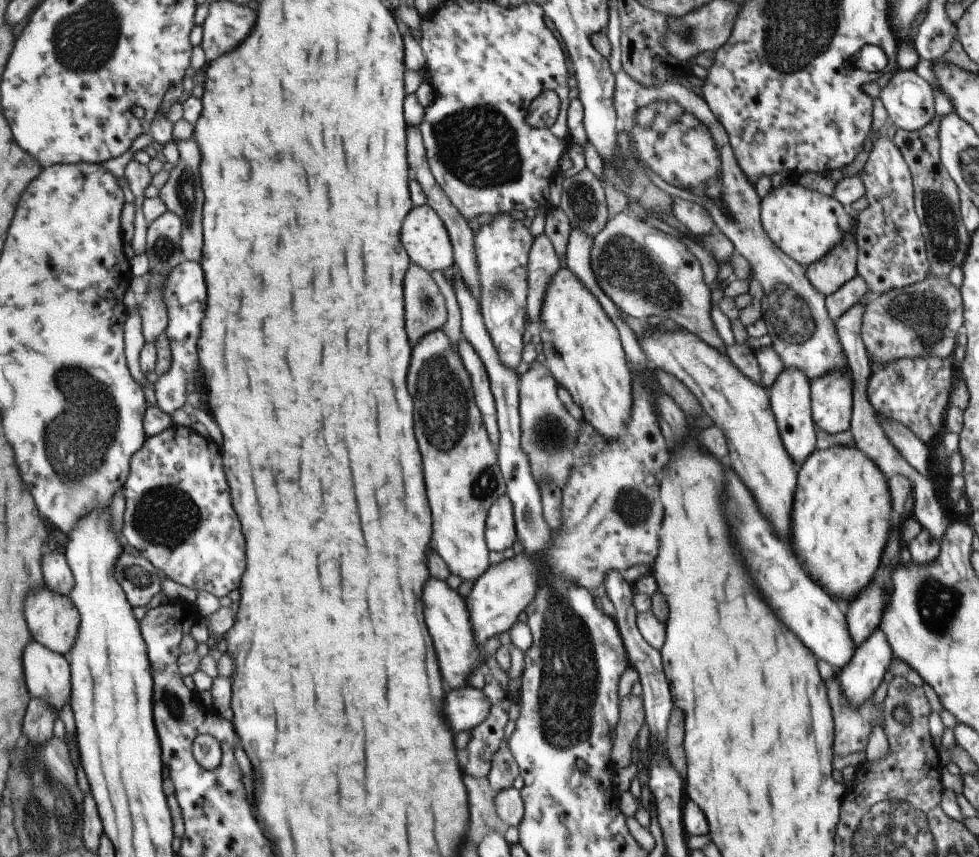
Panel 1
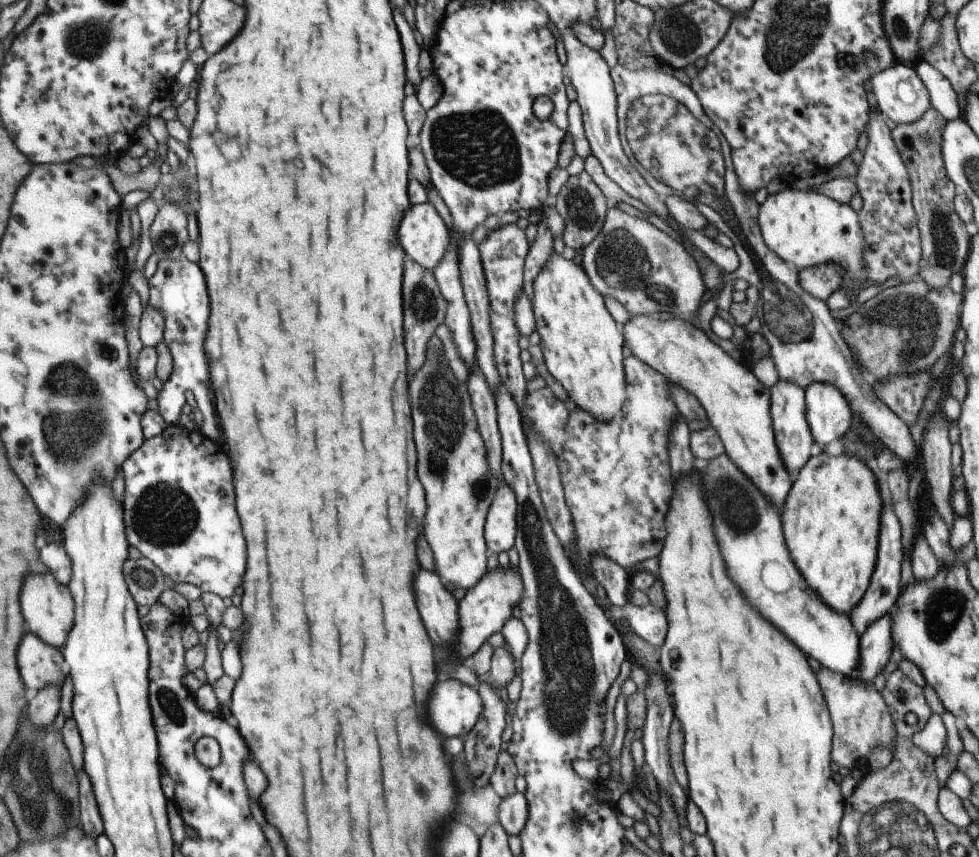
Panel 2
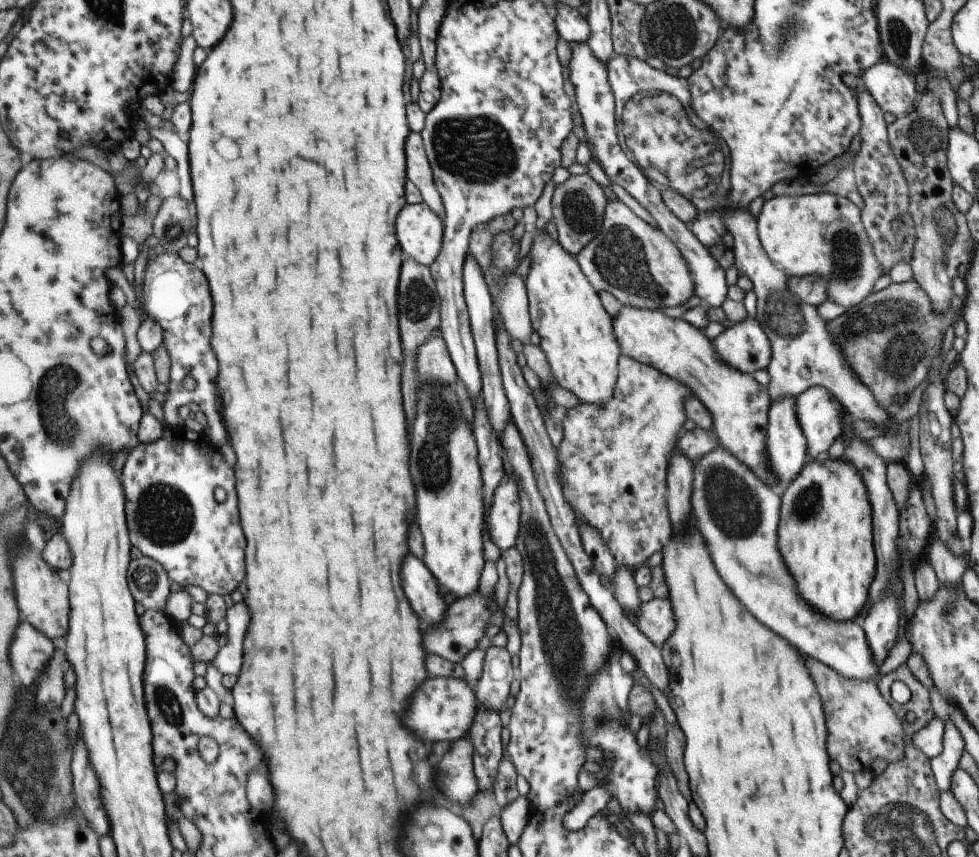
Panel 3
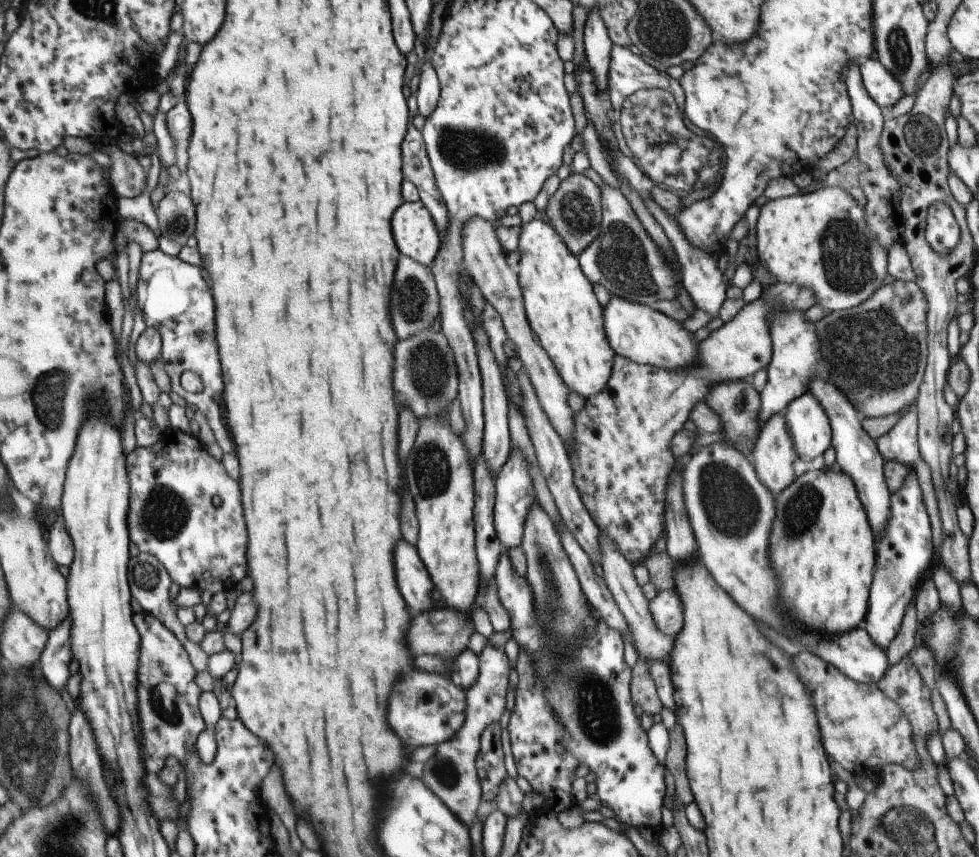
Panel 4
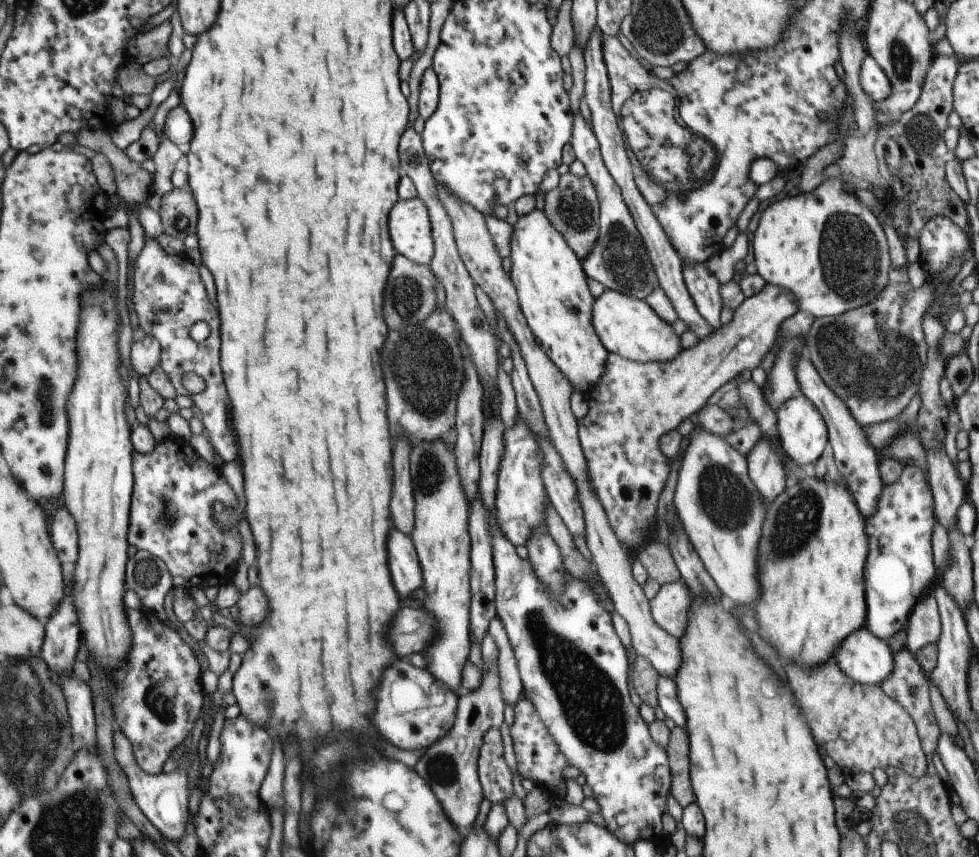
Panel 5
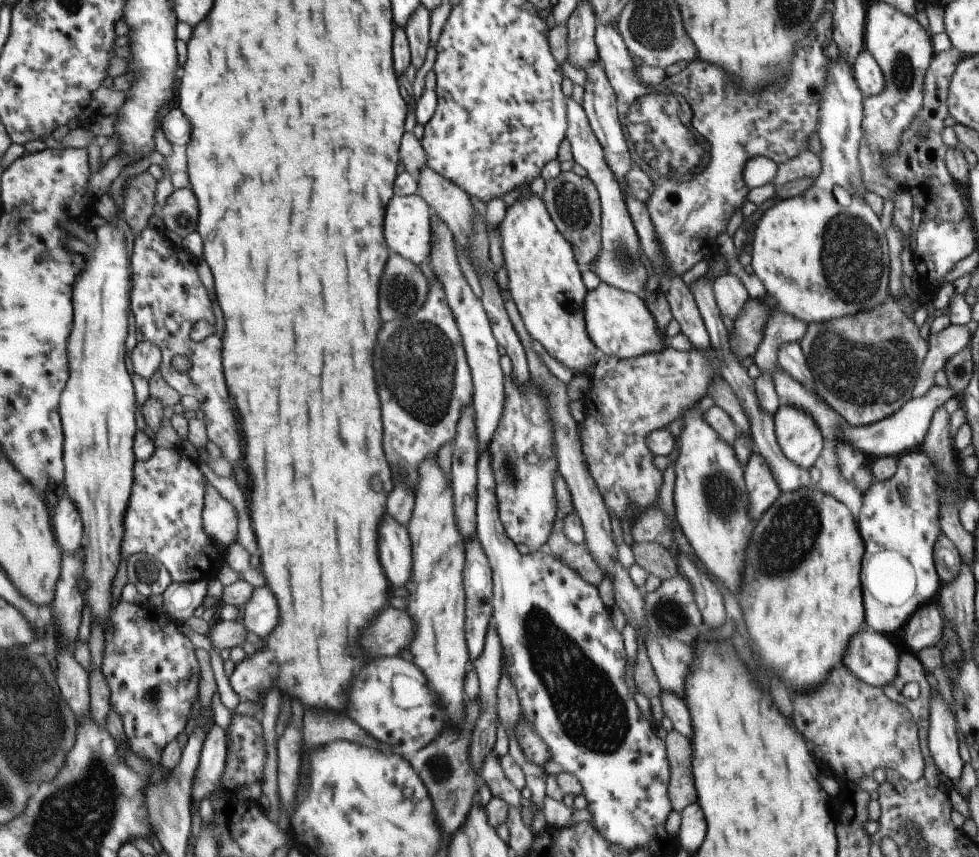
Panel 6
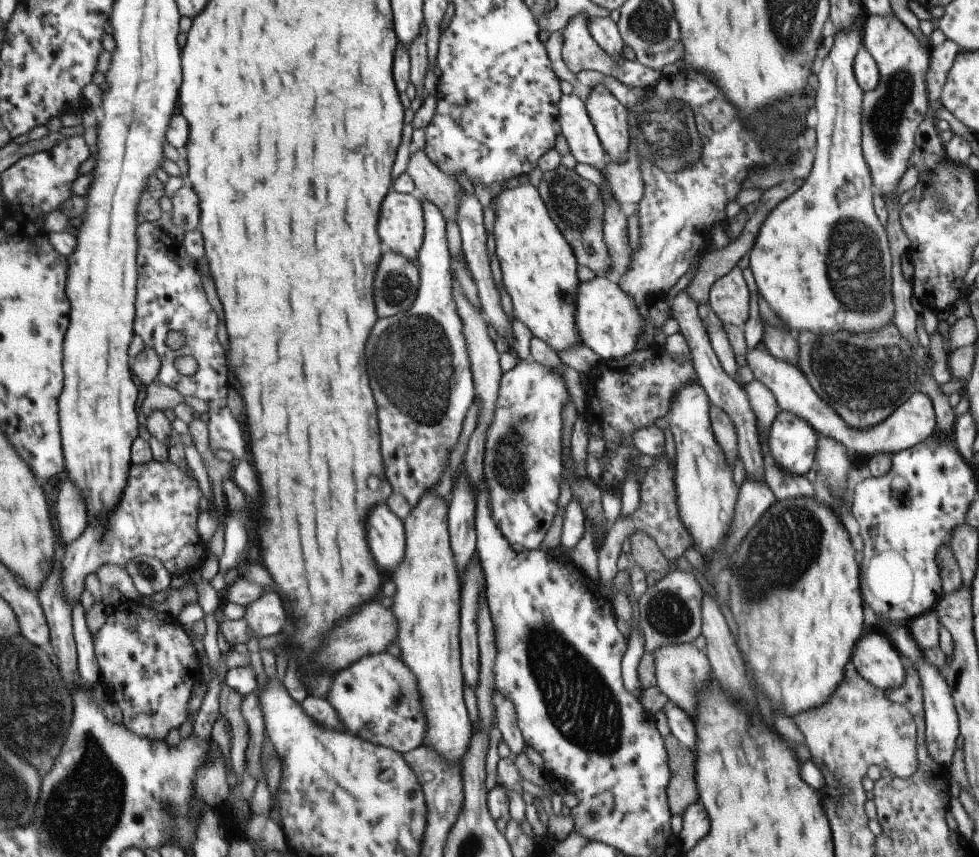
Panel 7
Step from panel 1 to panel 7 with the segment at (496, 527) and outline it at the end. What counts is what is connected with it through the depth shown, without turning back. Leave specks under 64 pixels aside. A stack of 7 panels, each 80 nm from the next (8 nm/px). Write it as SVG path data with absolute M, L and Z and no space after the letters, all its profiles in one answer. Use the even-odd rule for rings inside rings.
M520 360L511 370L502 373L496 405L492 416L491 424L487 427L486 437L484 440L484 451L482 460L482 478L486 482L488 495L490 500L490 511L494 523L498 526L498 531L505 537L505 540L512 544L523 546L525 551L537 549L541 540L547 532L547 528L555 516L557 510L557 496L559 494L559 482L561 482L562 464L561 464L561 408L563 408L565 400L567 400L567 389L563 380L559 376L547 368L536 363L534 360Z

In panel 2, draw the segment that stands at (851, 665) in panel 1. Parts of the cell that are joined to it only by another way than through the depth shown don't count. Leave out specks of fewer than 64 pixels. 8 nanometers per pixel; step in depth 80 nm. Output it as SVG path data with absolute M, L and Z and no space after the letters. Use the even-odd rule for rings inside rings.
M890 614L883 615L873 621L858 636L859 650L856 669L852 676L859 683L871 683L881 673L882 668L889 662L893 654L892 636L890 635Z

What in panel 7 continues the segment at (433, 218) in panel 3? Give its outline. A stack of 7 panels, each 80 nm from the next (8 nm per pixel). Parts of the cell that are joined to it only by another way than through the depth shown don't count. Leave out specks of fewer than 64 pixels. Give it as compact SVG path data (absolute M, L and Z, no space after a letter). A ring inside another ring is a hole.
M389 192L381 202L377 234L381 248L415 260L423 242L424 218L416 194Z

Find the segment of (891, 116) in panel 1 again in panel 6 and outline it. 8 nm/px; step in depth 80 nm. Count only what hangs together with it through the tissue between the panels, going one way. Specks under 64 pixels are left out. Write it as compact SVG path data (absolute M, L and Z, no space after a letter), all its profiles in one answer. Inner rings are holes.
M865 49L856 56L852 69L852 77L864 99L877 96L884 89L882 70Z

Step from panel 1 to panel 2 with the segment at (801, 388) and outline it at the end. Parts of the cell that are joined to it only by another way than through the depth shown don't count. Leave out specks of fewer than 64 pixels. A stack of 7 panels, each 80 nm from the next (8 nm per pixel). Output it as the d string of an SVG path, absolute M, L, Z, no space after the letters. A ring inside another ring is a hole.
M778 380L770 388L770 422L774 441L791 480L796 479L797 471L807 462L810 457L809 448L814 443L805 413L804 388L802 386L791 381Z

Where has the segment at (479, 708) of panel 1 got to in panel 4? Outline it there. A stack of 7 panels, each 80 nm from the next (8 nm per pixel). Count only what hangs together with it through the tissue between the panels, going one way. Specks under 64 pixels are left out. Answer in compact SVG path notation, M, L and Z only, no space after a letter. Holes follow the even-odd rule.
M413 670L411 674L405 674L401 682L397 682L397 688L393 688L389 696L387 724L409 750L417 746L439 744L455 735L464 723L465 697L466 690L455 681L455 678Z

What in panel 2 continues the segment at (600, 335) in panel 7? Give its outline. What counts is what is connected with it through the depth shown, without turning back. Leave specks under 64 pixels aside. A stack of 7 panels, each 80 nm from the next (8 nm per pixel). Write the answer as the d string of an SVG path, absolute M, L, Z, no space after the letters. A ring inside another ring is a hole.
M632 315L619 328L627 354L637 357L699 400L707 412L709 424L723 442L727 458L775 508L779 508L785 502L792 480L774 441L770 422L770 389L759 384L745 363L731 359L701 329L683 323L681 319L662 321L656 316Z

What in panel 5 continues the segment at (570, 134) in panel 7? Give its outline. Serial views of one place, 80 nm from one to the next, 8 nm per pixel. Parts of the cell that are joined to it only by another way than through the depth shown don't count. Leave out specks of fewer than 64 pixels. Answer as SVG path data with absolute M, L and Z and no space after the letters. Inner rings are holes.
M572 114L570 146L574 156L583 164L586 175L593 184L598 202L598 235L590 251L580 261L587 277L602 284L605 289L620 292L622 295L635 297L639 300L657 289L657 275L650 261L647 249L638 234L635 223L628 208L623 202L619 187L613 182L604 167L598 142L585 124L580 114Z

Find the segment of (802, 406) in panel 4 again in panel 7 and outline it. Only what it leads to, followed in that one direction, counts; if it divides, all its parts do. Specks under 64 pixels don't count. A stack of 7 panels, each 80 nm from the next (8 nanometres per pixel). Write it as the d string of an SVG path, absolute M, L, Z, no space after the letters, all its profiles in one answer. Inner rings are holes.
M779 410L768 428L766 448L782 471L787 471L790 475L804 475L815 462L817 439L818 434L808 422L793 413Z

